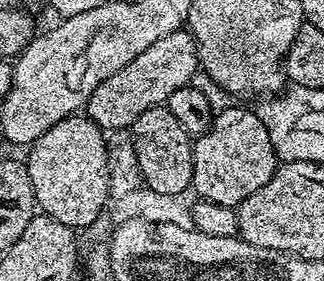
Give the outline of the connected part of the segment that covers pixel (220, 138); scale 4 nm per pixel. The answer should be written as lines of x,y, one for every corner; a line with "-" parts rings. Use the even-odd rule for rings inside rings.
252,107
222,108
214,115
213,125
193,141
192,191
202,200
210,200
236,209
255,190
267,186
277,173
279,161
275,146
271,146
271,134
257,117

